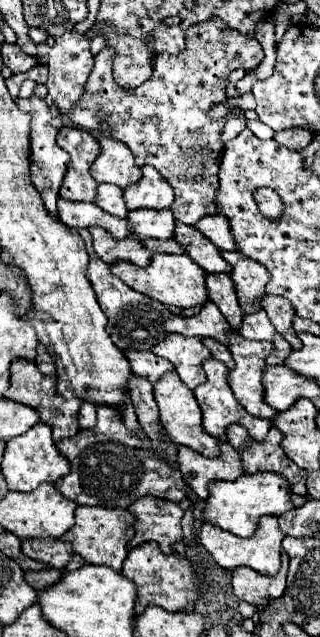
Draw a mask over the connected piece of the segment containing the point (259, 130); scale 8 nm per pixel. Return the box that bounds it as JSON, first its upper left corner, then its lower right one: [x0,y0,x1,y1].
[247,120,273,140]

